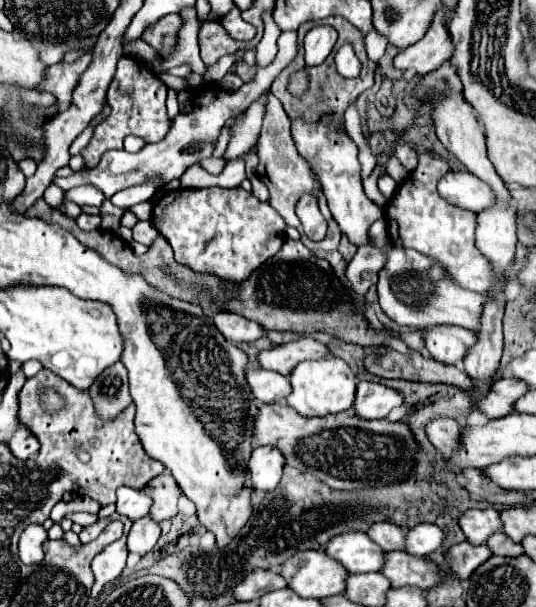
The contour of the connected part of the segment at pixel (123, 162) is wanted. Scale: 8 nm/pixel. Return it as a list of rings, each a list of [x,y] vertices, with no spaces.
[[[294,30],[282,32],[280,38],[278,38],[278,54],[276,54],[274,62],[270,62],[264,68],[258,68],[254,82],[244,84],[240,90],[234,90],[234,92],[222,92],[220,88],[200,90],[196,94],[198,98],[192,102],[192,114],[176,116],[176,120],[172,122],[172,128],[166,134],[164,142],[146,144],[138,154],[128,154],[126,150],[108,150],[108,154],[104,154],[104,158],[98,162],[96,168],[92,168],[88,172],[76,172],[76,174],[68,177],[54,178],[54,184],[62,190],[70,190],[80,186],[80,184],[94,184],[96,188],[100,188],[104,192],[106,198],[112,198],[118,190],[124,190],[128,186],[136,186],[136,184],[144,182],[146,178],[150,178],[152,174],[154,176],[160,174],[166,182],[182,176],[188,166],[192,166],[198,160],[208,158],[212,154],[214,142],[220,134],[220,128],[226,124],[226,120],[242,114],[254,100],[258,100],[260,94],[272,86],[276,76],[296,58],[296,54],[298,54],[296,32]]]

